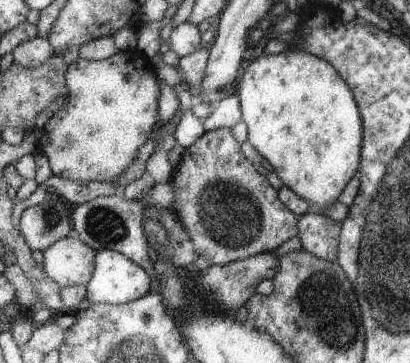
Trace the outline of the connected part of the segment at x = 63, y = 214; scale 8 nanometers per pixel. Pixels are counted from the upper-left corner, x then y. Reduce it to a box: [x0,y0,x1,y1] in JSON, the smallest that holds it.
[20,195,75,251]

